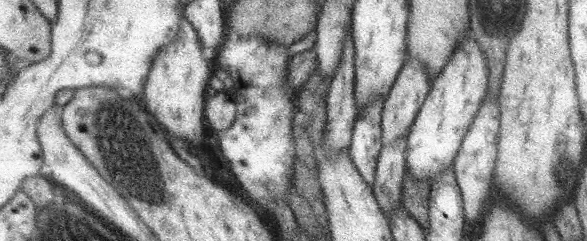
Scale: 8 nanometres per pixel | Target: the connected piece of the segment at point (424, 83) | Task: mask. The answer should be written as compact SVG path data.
M409 59L402 66L392 89L383 101L381 117L383 145L390 145L399 137L409 134L411 125L431 88L432 81L426 70L417 61Z

